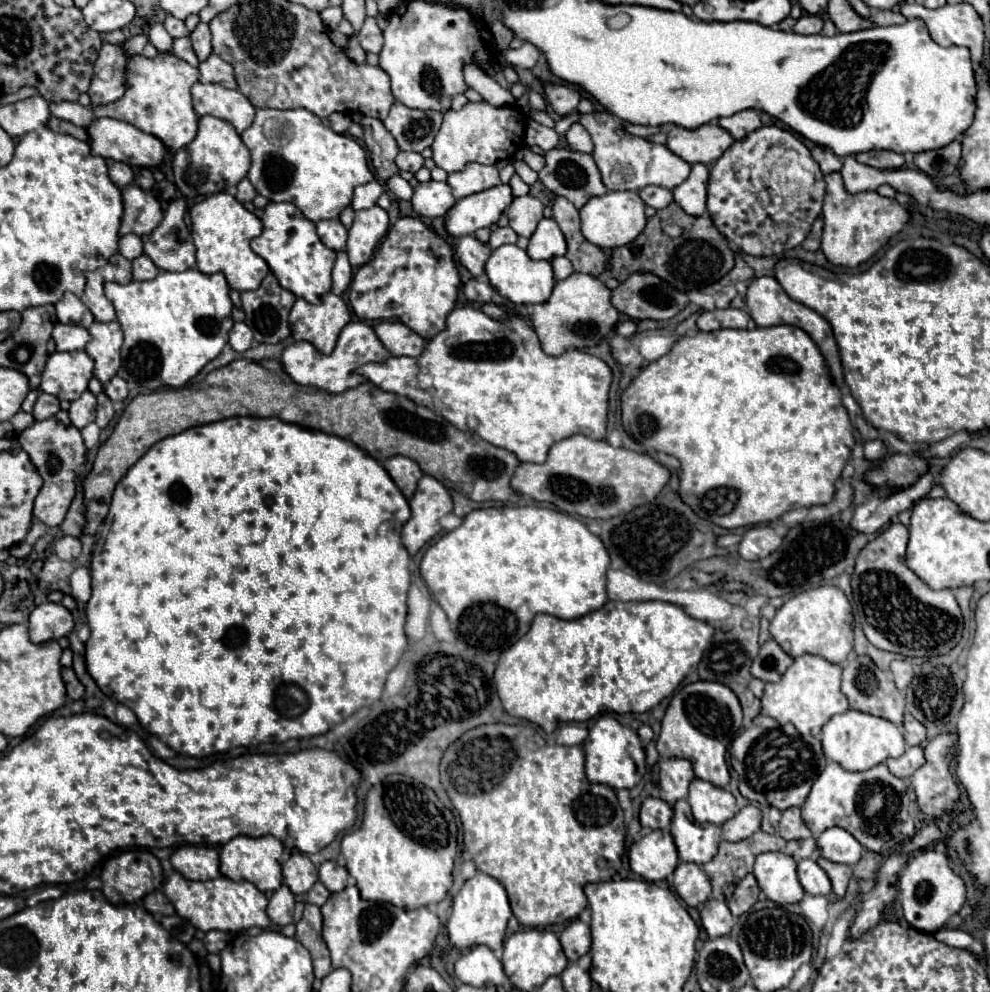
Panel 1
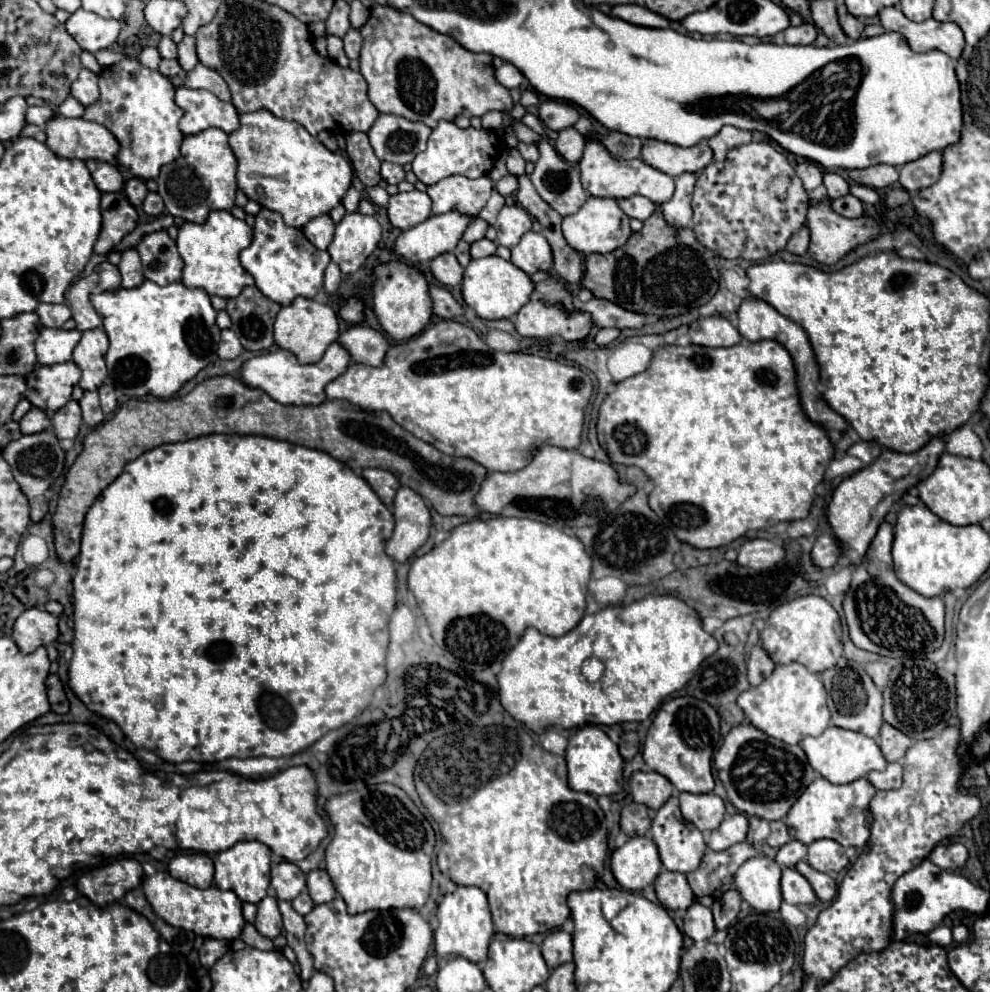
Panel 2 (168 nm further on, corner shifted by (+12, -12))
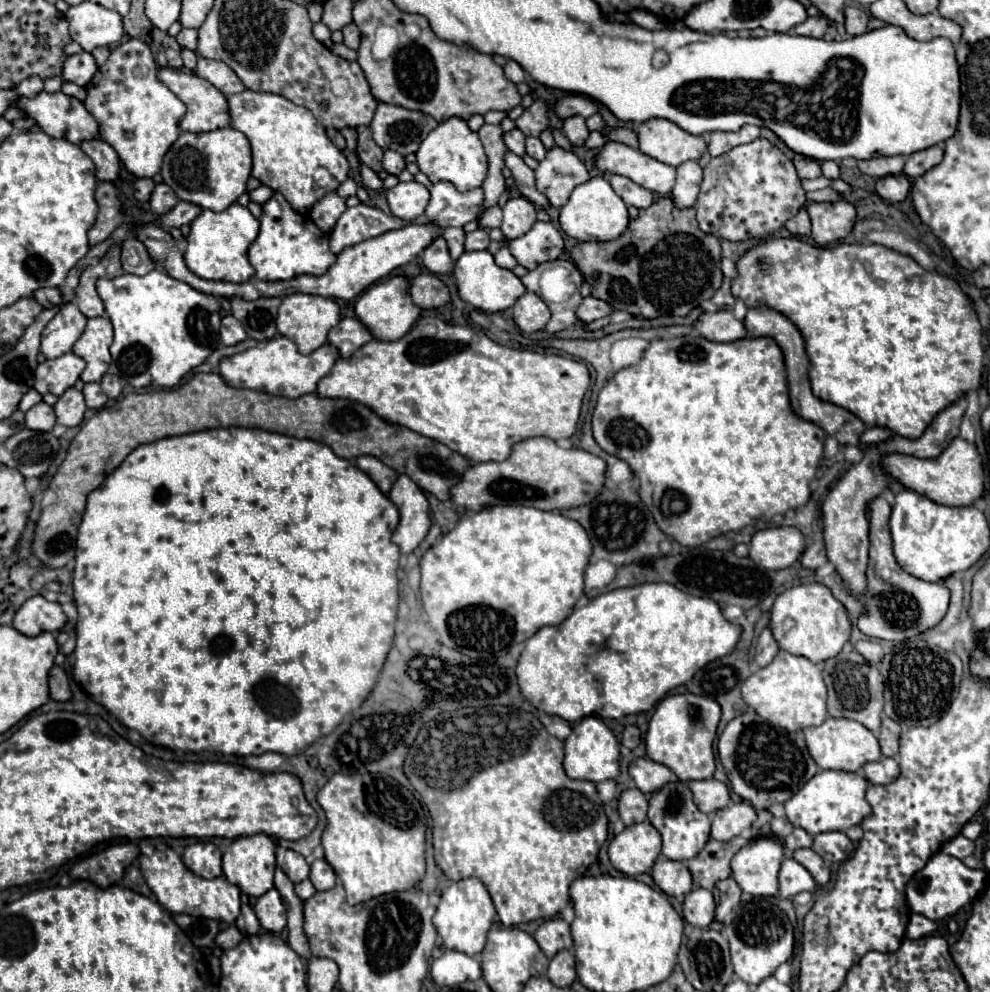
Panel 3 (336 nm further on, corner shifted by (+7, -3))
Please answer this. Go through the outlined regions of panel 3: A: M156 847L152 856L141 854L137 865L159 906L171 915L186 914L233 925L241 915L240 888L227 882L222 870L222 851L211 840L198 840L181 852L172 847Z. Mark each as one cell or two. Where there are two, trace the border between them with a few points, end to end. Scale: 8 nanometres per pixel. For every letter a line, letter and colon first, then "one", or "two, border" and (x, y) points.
A: two, border (180, 852), (181, 861), (197, 875), (207, 878), (222, 875)

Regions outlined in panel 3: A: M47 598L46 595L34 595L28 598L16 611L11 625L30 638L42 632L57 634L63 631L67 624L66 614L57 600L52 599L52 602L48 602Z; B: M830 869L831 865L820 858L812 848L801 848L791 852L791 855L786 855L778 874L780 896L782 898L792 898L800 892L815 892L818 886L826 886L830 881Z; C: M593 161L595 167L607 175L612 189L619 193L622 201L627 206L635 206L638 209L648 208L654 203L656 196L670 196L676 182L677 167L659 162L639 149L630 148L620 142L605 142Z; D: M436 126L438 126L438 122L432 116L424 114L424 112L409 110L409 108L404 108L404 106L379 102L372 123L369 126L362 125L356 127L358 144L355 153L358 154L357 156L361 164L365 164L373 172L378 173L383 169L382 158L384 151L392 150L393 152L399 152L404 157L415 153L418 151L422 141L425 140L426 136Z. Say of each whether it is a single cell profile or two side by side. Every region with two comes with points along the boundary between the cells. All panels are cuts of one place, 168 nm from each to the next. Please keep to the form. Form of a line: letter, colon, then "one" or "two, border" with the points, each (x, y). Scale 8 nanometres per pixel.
A: one
B: two, border (791, 854), (806, 870), (818, 885)
C: two, border (607, 176), (609, 174), (623, 175), (635, 183), (650, 189), (656, 195)
D: two, border (369, 126), (373, 141), (383, 151)

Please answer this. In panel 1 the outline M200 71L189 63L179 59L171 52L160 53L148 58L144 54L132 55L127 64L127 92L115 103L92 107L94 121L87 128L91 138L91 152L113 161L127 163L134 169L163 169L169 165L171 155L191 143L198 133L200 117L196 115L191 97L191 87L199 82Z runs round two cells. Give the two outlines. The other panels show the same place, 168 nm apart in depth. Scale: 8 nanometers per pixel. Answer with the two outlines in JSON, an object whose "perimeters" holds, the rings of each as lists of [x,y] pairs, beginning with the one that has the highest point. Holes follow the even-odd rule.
{"perimeters":[[[[171,52],[148,58],[132,55],[127,64],[127,92],[115,103],[92,107],[96,118],[110,117],[125,121],[144,133],[157,137],[172,155],[191,143],[198,133],[200,117],[196,115],[191,87],[199,82],[200,71]]],[[[95,117],[90,127],[87,128],[87,133],[91,138],[91,152],[105,158],[105,160],[113,159],[113,161],[127,163],[136,170],[140,168],[163,169],[165,163],[167,165],[170,163],[171,154],[160,139],[151,136],[149,133],[144,133],[141,129],[136,129],[135,126],[125,123],[125,121],[111,119],[110,117]]]]}

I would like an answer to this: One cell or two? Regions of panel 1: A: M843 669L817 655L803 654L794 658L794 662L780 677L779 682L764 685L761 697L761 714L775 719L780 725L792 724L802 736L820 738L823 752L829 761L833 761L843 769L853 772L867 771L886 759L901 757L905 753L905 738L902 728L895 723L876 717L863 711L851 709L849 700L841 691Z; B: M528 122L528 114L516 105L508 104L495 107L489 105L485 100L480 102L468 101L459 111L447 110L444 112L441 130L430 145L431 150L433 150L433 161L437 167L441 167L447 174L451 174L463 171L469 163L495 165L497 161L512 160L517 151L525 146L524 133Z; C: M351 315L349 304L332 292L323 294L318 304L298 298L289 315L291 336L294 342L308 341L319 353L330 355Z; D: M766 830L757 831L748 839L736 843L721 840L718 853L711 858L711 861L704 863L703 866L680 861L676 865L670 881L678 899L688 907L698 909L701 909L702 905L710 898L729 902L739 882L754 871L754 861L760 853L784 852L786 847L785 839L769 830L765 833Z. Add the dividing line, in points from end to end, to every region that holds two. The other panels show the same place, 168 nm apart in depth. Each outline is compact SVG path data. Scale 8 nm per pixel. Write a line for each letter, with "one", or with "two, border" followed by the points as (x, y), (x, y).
A: two, border (850, 708), (835, 714), (822, 727), (820, 737)
B: one
C: one
D: two, border (702, 866), (701, 868), (711, 885), (712, 897)

